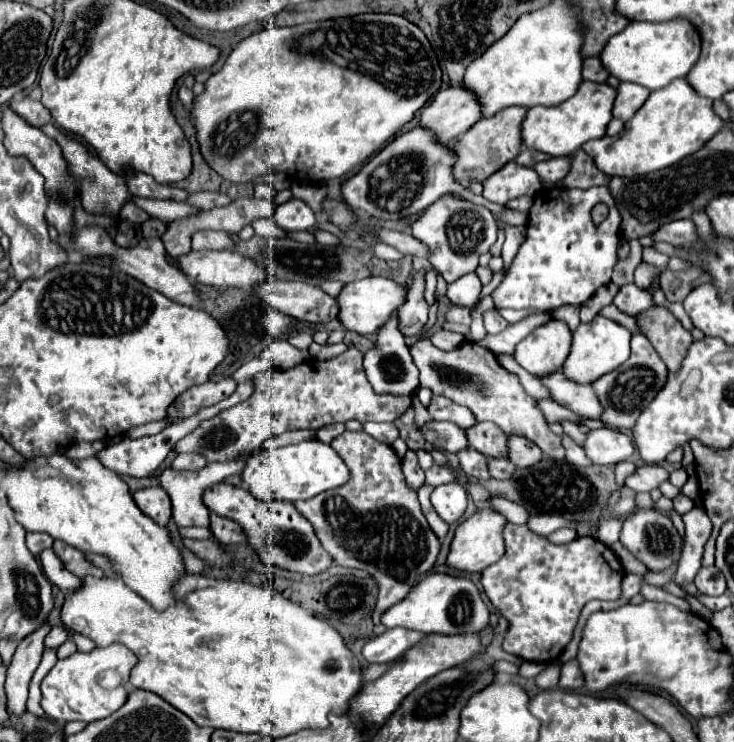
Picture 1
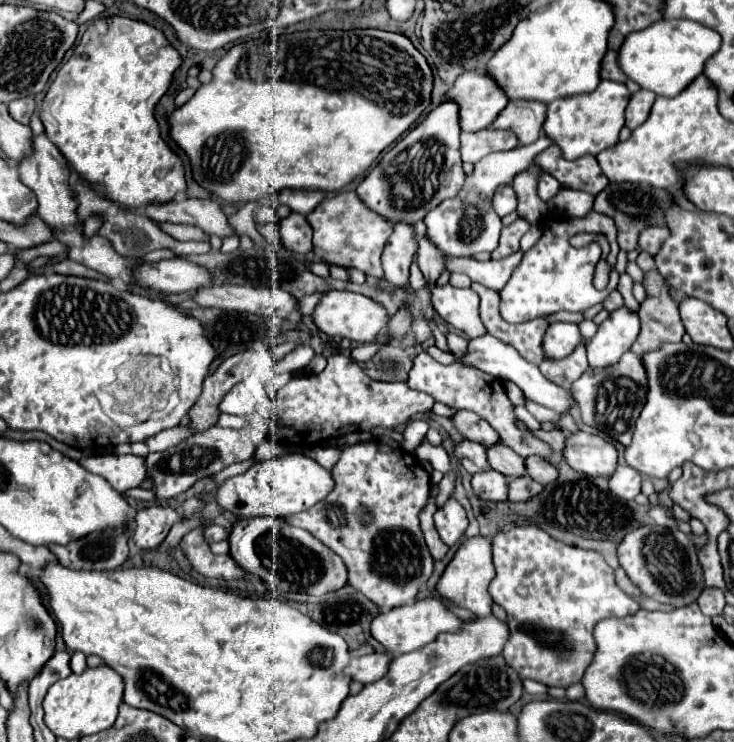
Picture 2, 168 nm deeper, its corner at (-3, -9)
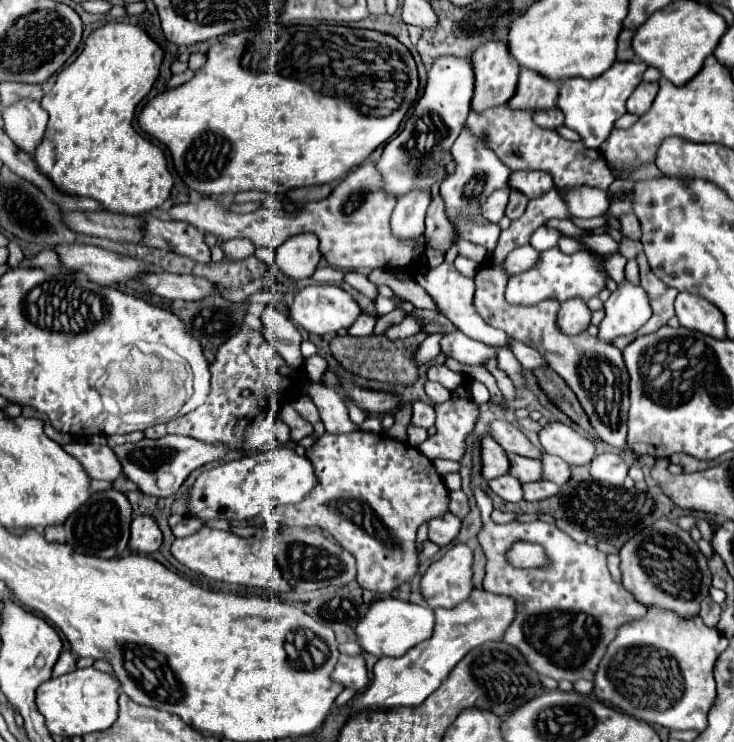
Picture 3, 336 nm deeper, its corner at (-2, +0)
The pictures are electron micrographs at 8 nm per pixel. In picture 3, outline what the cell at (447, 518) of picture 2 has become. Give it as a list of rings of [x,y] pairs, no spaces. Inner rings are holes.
[[[451,512],[435,518],[429,522],[429,540],[435,542],[437,546],[447,546],[455,540],[455,536],[459,534],[461,528],[461,520],[457,516],[453,516]]]

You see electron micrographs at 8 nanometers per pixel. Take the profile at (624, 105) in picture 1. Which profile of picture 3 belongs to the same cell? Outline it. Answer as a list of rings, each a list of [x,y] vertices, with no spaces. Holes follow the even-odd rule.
[[[641,82],[627,100],[627,112],[637,116],[645,114],[657,96],[657,90],[659,90],[659,82]]]

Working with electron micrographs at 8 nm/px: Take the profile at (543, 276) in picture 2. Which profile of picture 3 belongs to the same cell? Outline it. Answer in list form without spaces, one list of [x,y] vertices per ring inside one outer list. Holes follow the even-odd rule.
[[[551,248],[541,252],[541,260],[535,268],[531,268],[529,272],[511,276],[505,296],[507,296],[507,302],[511,304],[539,304],[541,300],[549,300],[549,298],[565,302],[575,296],[589,300],[591,296],[599,294],[601,288],[605,288],[605,276],[607,272],[605,272],[603,256],[593,254],[587,248],[579,250],[573,256],[565,256],[559,248]]]

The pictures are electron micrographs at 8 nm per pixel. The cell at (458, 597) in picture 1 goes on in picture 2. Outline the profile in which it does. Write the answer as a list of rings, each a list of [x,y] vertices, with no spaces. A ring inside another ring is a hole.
[[[434,595],[434,597],[416,599],[412,605],[404,605],[404,607],[396,607],[386,613],[380,613],[372,621],[370,631],[386,647],[388,653],[402,655],[402,653],[410,653],[414,649],[420,649],[426,643],[432,643],[436,639],[436,635],[442,631],[460,631],[462,623],[464,621],[446,607],[444,599]]]

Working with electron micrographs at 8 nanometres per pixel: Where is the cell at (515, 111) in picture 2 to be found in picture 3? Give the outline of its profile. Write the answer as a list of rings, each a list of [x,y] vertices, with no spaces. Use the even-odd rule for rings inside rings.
[[[521,68],[519,86],[515,96],[509,100],[509,108],[515,110],[549,110],[555,108],[559,96],[559,84],[539,76],[535,70]]]

